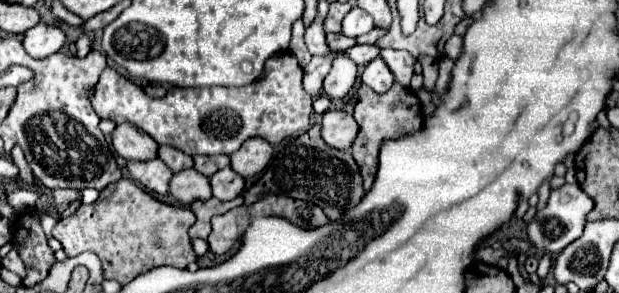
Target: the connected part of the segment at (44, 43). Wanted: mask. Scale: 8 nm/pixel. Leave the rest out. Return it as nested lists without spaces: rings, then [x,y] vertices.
[[[37,24],[25,32],[23,48],[33,58],[47,58],[49,54],[55,54],[65,42],[65,32],[57,26]]]

